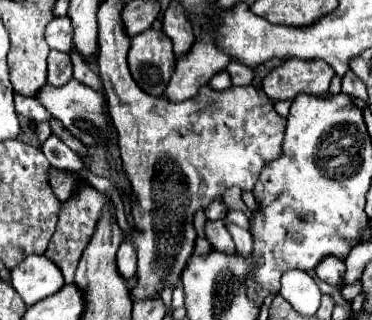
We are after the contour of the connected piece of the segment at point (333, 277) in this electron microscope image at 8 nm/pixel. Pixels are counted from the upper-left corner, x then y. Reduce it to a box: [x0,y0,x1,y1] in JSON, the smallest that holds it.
[314,258,346,286]

